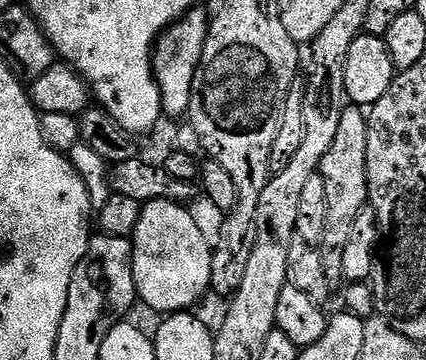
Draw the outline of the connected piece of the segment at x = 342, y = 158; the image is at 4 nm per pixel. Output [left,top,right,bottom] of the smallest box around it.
[319,105,369,285]

